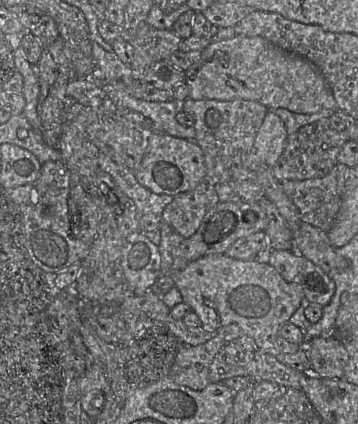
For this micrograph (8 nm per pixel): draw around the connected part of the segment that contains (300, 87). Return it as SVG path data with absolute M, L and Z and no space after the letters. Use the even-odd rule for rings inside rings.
M235 35L230 39L212 41L202 50L199 60L185 71L185 83L189 87L189 98L193 100L231 101L245 99L256 101L268 109L285 108L299 114L337 109L337 103L327 81L311 61L283 50L260 36Z

